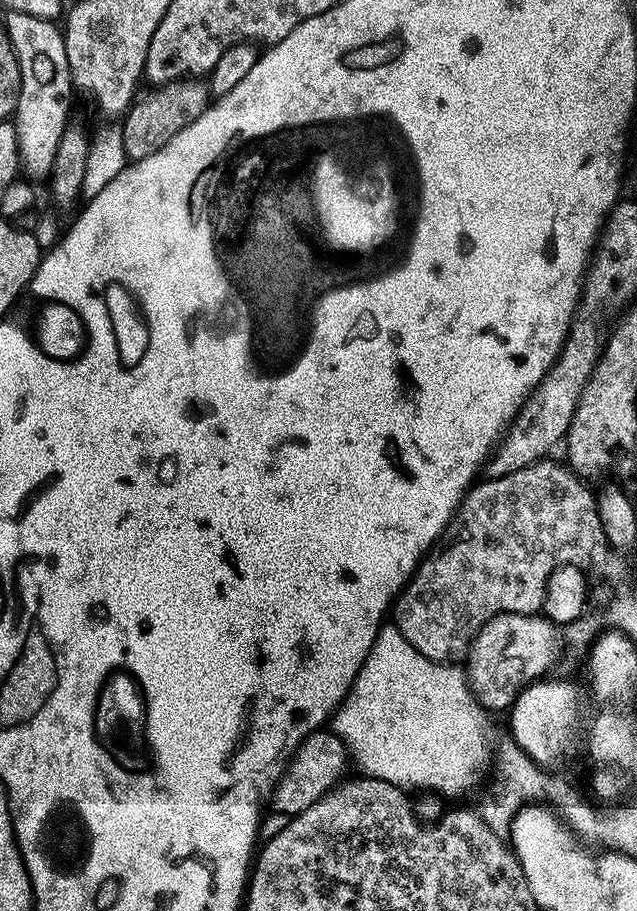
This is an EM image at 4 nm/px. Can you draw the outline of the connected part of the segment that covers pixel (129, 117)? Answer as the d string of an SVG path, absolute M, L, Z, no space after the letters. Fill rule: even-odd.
M196 78L171 80L169 84L153 87L151 91L149 96L141 95L122 117L120 137L124 155L129 161L141 160L154 154L159 148L166 146L166 142L170 142L170 138L178 134L178 130L190 126L194 118L201 116L210 107L209 89Z

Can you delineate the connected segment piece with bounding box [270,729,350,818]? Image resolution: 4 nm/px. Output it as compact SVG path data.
M320 729L312 732L304 739L295 754L289 760L283 775L273 789L270 805L280 814L291 818L309 809L310 806L332 791L345 777L346 766L349 767L350 757L345 743L330 730Z

